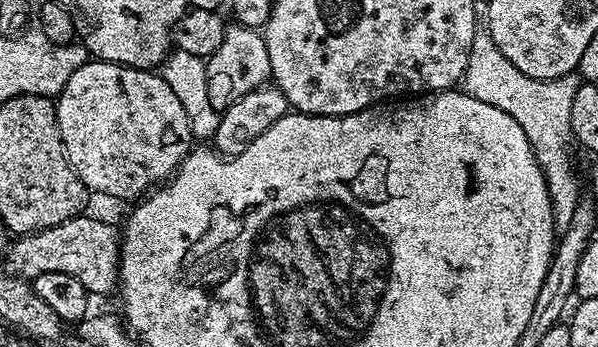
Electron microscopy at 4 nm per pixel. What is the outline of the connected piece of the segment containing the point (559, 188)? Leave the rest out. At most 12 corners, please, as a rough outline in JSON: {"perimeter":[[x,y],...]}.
{"perimeter":[[475,24],[461,88],[524,127],[554,227],[580,200],[570,162],[577,72],[516,71]]}

